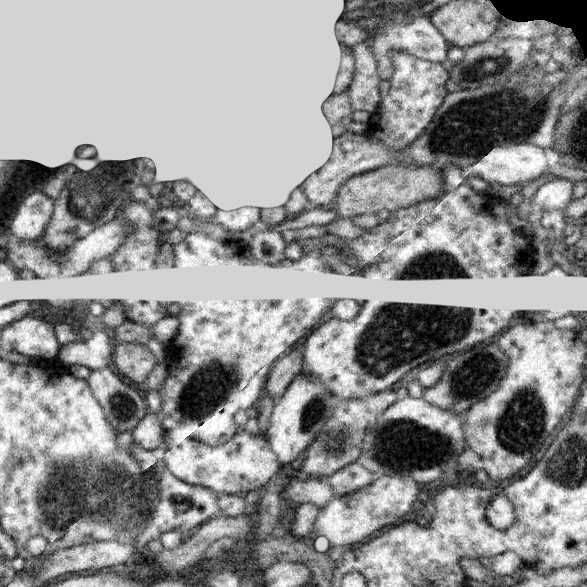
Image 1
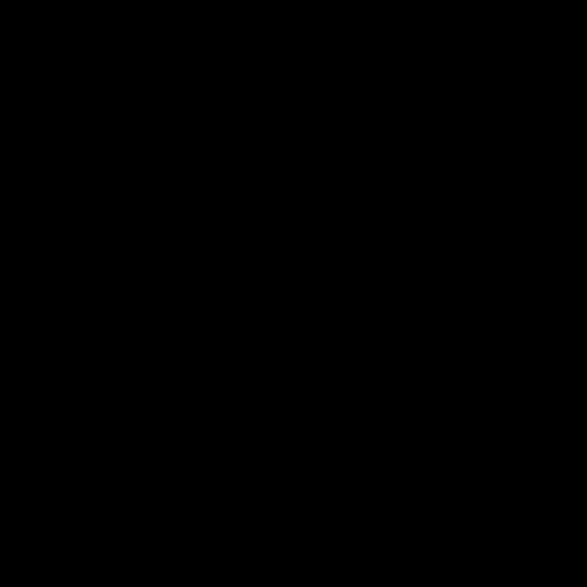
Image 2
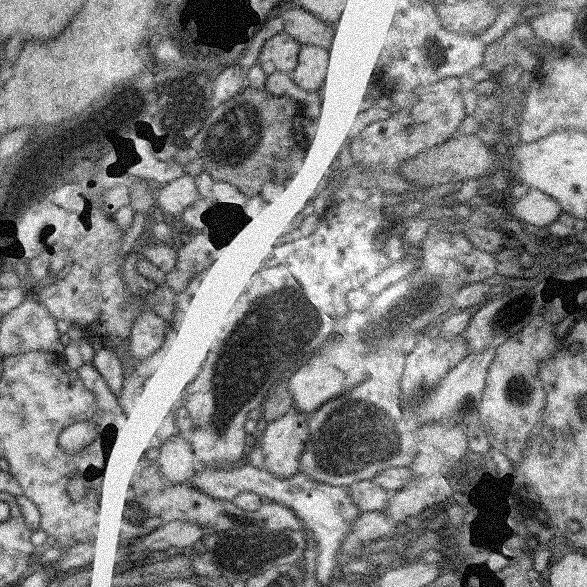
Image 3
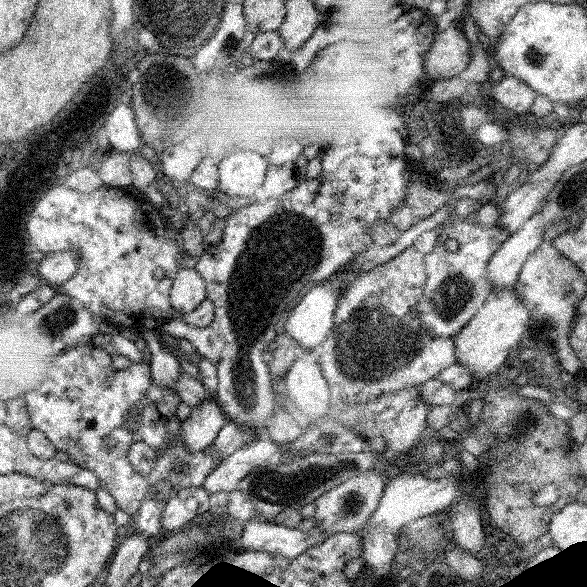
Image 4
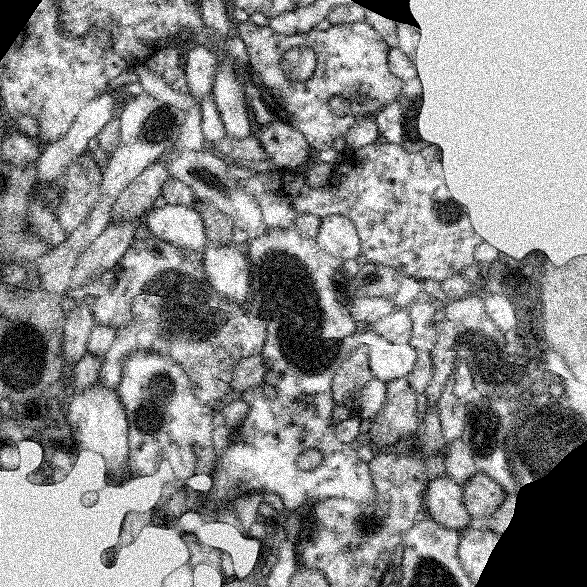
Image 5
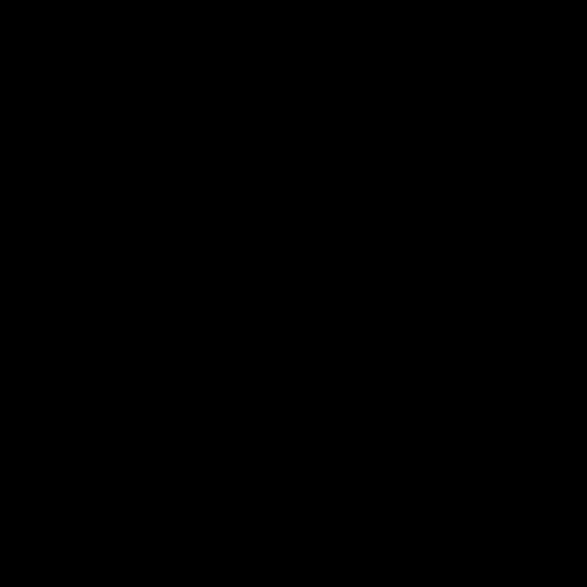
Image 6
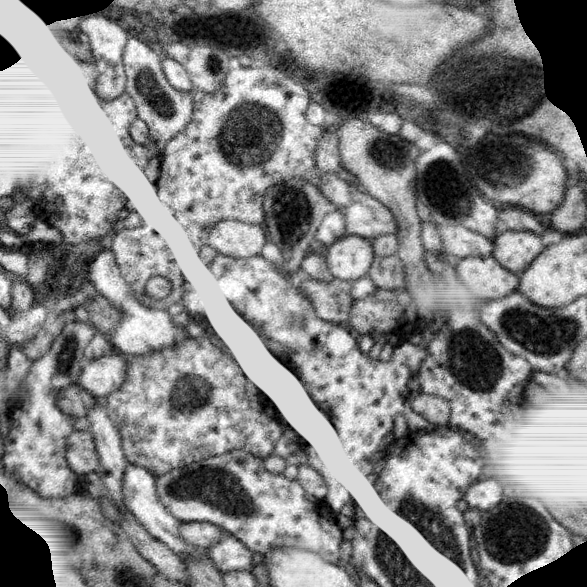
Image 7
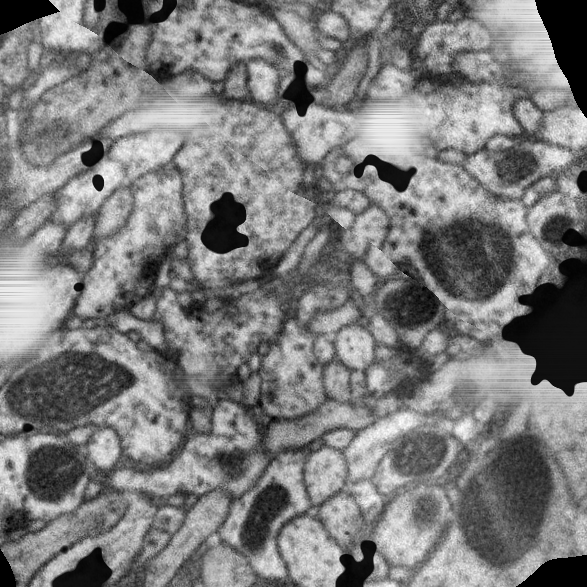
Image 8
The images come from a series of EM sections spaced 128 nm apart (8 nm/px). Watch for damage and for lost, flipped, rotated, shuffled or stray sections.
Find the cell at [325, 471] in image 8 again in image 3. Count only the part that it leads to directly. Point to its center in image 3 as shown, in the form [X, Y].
[314, 63]

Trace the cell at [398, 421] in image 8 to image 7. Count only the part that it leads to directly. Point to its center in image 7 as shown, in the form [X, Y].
[460, 243]

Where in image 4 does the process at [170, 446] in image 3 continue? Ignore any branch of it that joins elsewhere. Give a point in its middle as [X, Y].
[207, 422]

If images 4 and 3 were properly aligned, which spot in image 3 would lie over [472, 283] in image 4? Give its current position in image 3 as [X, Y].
[442, 379]

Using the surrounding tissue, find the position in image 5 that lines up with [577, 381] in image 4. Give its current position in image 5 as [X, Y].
[4, 423]

